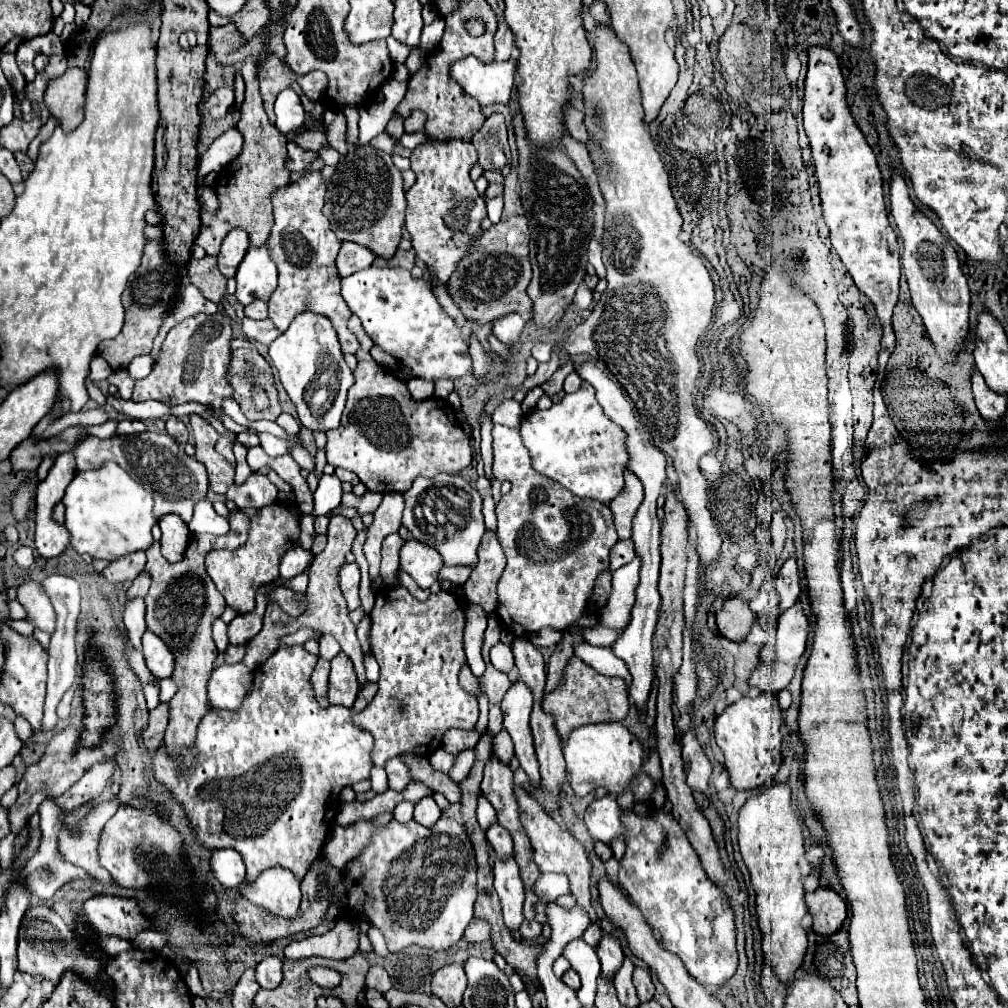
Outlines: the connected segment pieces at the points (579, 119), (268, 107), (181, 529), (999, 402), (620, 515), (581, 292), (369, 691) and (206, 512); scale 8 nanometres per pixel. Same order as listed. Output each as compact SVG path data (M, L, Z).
M571 102L571 106L567 108L567 114L563 114L563 122L567 126L567 130L571 132L573 138L577 138L579 142L587 142L589 140L589 134L585 130L585 124L583 124L583 114L575 108L575 104Z
M263 54L263 58L259 60L259 72L261 72L261 96L263 96L263 104L265 104L265 112L267 116L273 114L273 102L277 98L277 94L287 88L293 80L295 80L295 72L291 72L283 62L279 62L279 58L275 58L275 54Z
M167 514L159 520L161 526L161 554L169 562L177 562L183 558L185 548L189 544L189 530L187 524L177 514Z
M977 370L973 372L973 396L975 396L975 404L977 404L979 414L991 426L999 426L1003 422L1003 416L1005 416L1005 410L1007 410L1007 398L991 392L987 388L983 376Z
M625 470L625 488L621 490L619 498L615 498L615 502L609 504L619 538L631 538L631 520L641 502L643 502L643 484L631 470Z
M581 284L581 286L577 288L571 304L575 304L575 306L581 308L581 310L587 310L587 308L589 308L589 304L591 304L591 290L587 288L587 284Z
M367 682L357 695L357 698L353 704L353 709L356 712L361 712L367 704L373 699L378 690L377 683Z
M209 498L201 500L195 504L195 512L193 512L193 520L189 522L189 530L195 534L207 532L207 534L215 534L215 536L225 536L229 532L229 522L227 518L219 516Z

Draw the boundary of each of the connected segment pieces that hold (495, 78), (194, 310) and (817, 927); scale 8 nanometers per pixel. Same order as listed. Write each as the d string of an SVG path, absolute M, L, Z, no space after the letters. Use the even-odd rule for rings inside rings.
M465 58L451 65L450 74L481 106L505 104L515 82L515 58L493 64Z
M185 286L179 294L179 300L177 300L177 306L173 308L173 312L166 314L163 325L157 337L154 339L151 356L154 360L158 358L161 350L161 344L168 334L169 330L179 324L181 320L185 320L187 316L193 316L193 314L199 314L199 312L205 312L205 314L215 314L217 312L217 304L213 304L211 300L203 298L203 294L193 286Z
M829 888L807 892L805 904L809 914L813 916L813 932L819 936L831 936L833 932L837 932L847 916L847 906L843 898Z

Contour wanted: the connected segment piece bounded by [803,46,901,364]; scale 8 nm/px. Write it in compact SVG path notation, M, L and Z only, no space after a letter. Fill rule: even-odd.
M823 46L809 48L809 68L803 100L805 132L811 140L821 208L829 228L829 238L841 262L853 276L855 286L875 304L877 316L883 322L883 350L879 354L879 360L885 364L887 356L895 348L891 316L899 300L899 244L897 234L893 232L887 218L883 182L875 154L847 108L845 80L841 76L839 60L833 50Z

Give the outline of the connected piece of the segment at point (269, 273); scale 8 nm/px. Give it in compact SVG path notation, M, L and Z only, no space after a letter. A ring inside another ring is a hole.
M265 246L247 250L235 274L235 280L237 280L235 298L239 304L247 306L253 300L269 300L277 286L277 268L269 258Z

